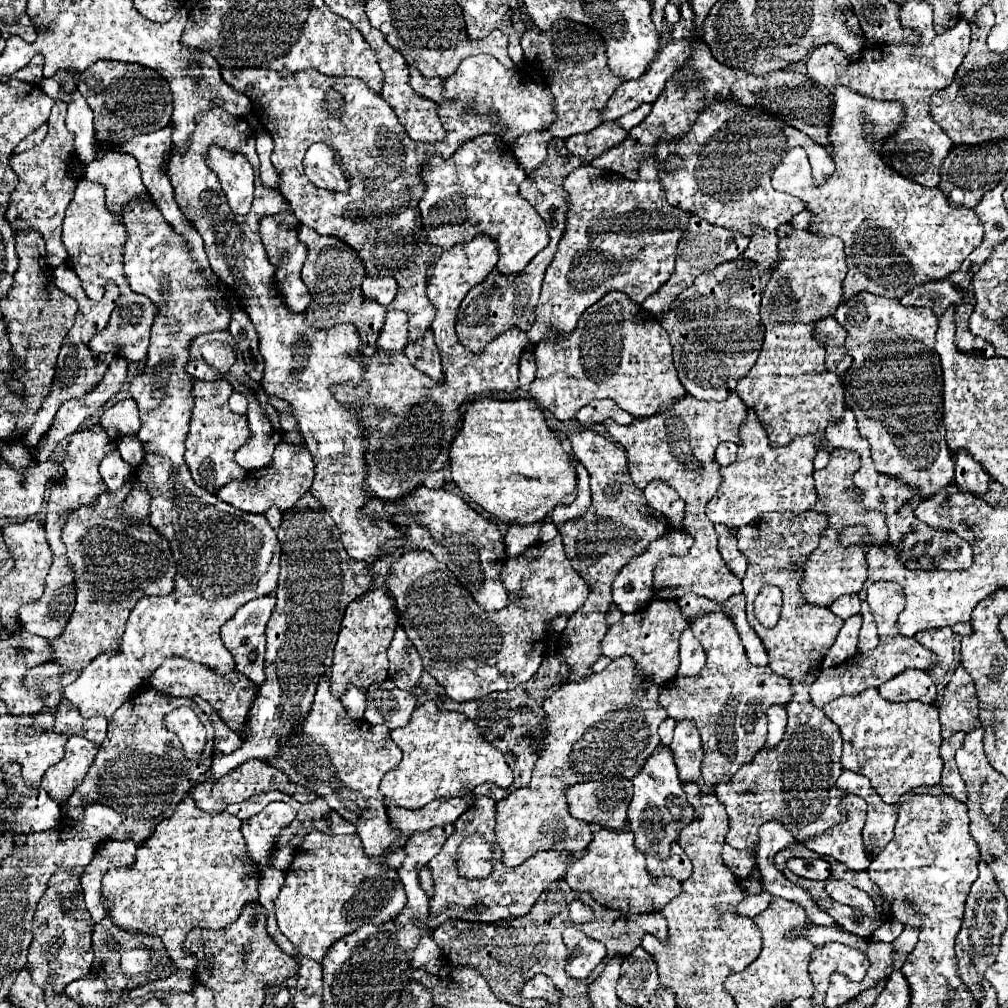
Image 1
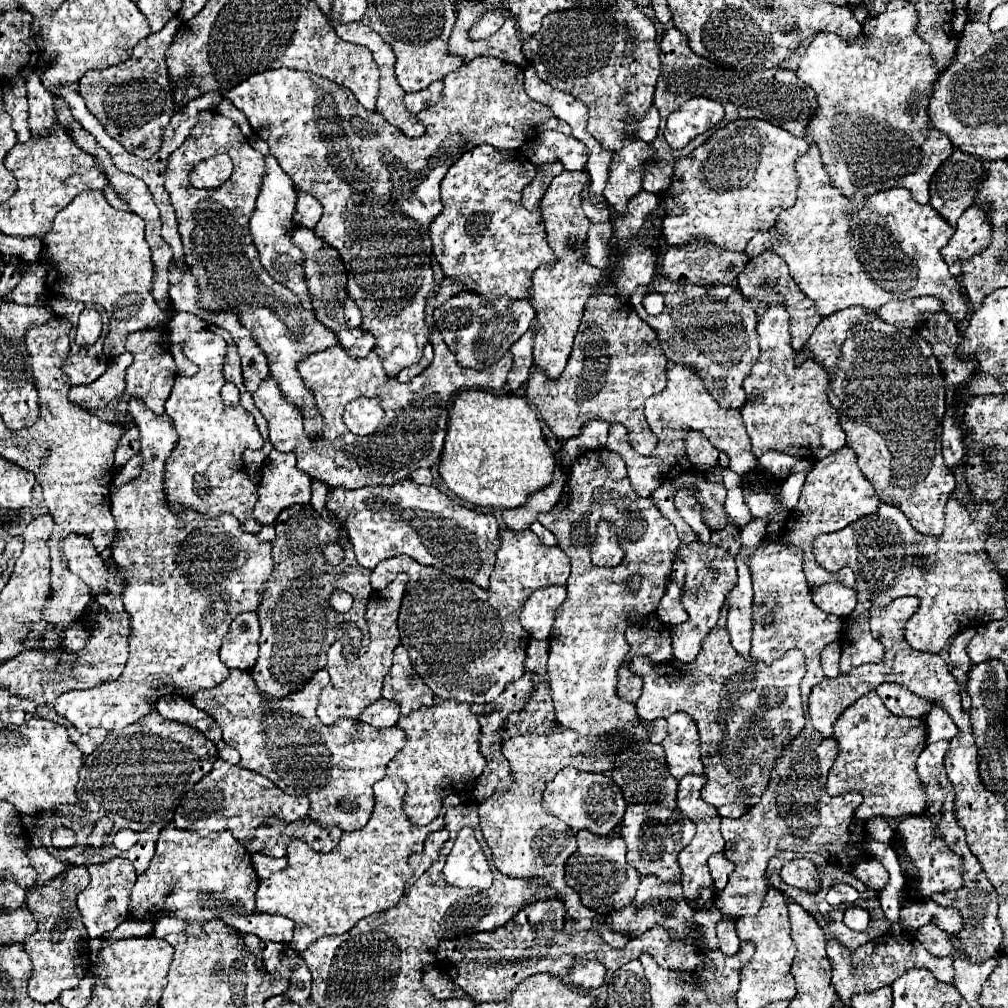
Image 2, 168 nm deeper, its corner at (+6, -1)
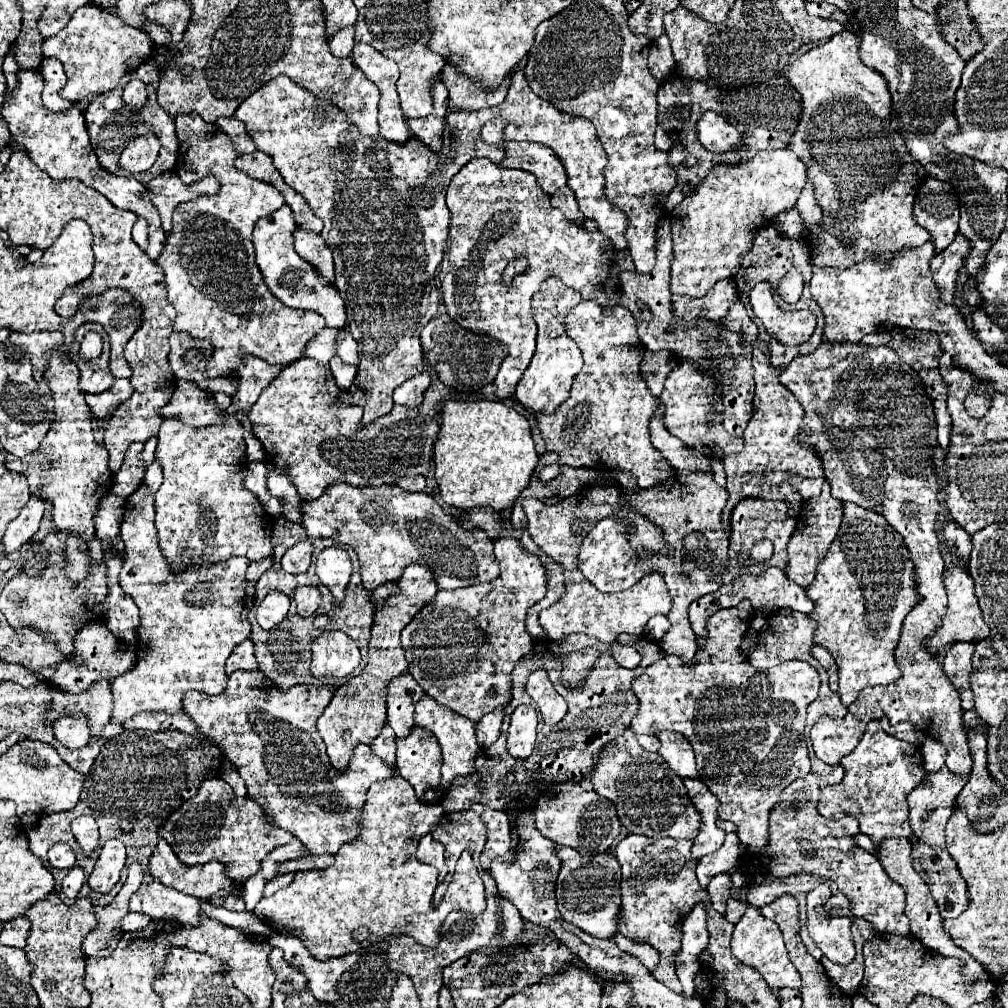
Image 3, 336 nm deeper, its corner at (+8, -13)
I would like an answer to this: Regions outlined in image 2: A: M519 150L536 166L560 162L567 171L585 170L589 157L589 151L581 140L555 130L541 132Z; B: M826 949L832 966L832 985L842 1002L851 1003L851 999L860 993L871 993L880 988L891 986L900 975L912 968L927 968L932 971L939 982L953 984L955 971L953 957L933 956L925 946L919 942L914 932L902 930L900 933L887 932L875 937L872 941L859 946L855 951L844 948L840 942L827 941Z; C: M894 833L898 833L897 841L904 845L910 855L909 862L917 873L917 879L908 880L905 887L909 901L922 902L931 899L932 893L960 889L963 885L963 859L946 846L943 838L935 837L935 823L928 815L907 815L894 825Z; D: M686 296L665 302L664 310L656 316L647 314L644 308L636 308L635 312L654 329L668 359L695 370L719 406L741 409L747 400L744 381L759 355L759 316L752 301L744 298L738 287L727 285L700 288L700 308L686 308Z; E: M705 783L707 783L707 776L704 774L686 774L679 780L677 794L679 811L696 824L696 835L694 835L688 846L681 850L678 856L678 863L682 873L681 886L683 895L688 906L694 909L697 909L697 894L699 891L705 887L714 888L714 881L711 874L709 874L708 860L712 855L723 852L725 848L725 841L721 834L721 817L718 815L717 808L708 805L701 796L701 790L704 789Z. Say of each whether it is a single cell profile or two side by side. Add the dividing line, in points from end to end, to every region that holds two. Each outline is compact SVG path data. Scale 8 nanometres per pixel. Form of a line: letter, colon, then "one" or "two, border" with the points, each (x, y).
A: one
B: one
C: one
D: one
E: one

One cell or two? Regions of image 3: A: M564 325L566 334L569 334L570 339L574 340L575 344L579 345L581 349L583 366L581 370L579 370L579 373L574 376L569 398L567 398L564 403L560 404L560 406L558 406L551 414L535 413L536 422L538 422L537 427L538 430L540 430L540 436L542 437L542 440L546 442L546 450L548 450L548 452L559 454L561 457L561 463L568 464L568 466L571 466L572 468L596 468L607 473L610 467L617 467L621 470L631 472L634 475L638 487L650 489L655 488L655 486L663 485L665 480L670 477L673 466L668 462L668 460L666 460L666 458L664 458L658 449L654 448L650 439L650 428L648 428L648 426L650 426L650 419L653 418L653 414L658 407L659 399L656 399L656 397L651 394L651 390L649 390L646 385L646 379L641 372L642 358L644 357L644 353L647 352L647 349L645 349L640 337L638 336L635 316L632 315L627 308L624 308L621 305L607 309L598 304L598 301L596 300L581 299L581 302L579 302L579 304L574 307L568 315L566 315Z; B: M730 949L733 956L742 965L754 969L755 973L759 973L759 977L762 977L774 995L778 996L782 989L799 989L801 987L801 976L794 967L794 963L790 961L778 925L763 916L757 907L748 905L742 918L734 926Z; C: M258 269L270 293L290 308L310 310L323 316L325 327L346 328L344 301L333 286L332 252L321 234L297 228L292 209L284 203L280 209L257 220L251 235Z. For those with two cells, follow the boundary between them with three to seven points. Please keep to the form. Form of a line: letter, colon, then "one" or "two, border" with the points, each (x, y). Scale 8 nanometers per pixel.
A: one
B: one
C: two, border (297, 229), (292, 233), (293, 249), (323, 278), (332, 284)

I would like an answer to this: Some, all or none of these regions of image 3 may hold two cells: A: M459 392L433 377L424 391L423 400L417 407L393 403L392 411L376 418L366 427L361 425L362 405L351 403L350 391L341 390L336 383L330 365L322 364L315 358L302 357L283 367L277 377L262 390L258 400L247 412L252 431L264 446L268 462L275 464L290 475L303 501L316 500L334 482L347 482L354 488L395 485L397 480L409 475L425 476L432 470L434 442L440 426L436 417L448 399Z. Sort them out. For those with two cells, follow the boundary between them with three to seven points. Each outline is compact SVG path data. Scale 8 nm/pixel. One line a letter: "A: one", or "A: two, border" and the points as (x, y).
A: one

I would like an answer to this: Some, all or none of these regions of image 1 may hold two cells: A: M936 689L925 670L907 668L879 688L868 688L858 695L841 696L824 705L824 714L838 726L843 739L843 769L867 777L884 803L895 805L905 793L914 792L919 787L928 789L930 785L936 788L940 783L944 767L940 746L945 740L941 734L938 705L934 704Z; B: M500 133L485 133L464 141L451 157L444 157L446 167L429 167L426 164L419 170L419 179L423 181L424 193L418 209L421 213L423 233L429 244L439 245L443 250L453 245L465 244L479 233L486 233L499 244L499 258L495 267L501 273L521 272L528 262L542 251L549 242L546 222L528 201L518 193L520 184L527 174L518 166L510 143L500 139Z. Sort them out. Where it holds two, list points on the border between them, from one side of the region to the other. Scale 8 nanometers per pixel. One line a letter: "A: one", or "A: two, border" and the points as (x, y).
A: two, border (879, 688), (878, 692), (887, 700), (919, 700), (921, 702), (933, 703)
B: one

